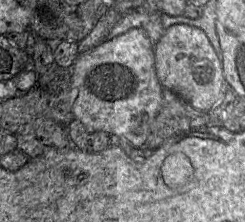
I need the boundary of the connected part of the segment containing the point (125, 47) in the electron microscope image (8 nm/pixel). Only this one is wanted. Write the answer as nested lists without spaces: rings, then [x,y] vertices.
[[[132,28],[78,54],[72,67],[72,114],[88,132],[104,131],[143,147],[162,105],[154,46],[142,28]]]

